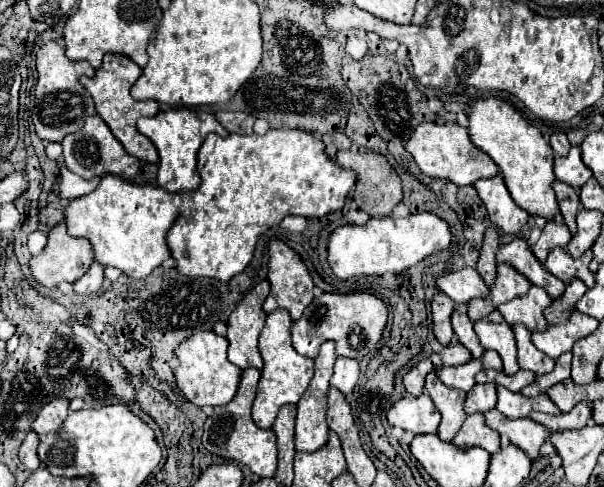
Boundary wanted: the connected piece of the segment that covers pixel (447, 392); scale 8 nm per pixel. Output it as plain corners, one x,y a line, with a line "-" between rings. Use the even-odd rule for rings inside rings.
429,372
425,376
425,392
431,396
437,410
441,412
441,424
437,428
437,436
445,442
451,442
467,416
463,412
465,392
457,390
457,388
447,388
437,378
435,372

